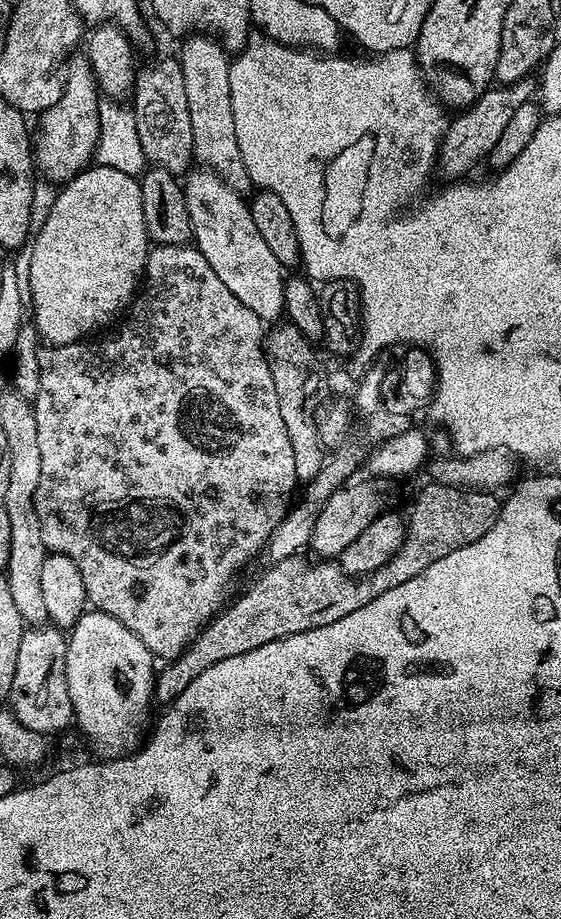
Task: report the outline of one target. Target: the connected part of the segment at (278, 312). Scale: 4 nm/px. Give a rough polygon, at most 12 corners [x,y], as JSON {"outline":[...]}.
{"outline":[[215,172],[182,184],[194,246],[242,306],[284,316],[286,272]]}

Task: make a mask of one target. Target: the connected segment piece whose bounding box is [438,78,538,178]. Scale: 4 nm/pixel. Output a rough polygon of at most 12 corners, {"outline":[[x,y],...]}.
{"outline":[[535,79],[492,86],[448,125],[439,167],[464,178],[494,150]]}

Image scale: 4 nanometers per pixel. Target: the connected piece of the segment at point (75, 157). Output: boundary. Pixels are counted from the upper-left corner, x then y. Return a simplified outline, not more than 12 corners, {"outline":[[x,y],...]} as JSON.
{"outline":[[83,55],[39,113],[34,164],[67,182],[100,145],[101,93]]}

